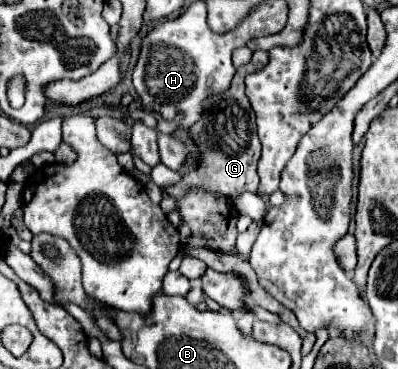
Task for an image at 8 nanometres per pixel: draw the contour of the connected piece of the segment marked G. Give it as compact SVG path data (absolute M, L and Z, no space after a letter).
M255 50L253 58L249 64L237 68L237 74L233 78L233 84L227 92L209 96L205 102L205 114L203 118L191 126L191 138L201 150L201 166L199 170L185 174L179 186L173 186L165 192L173 198L181 198L185 192L191 188L199 188L205 192L217 192L219 196L225 196L231 204L235 204L237 194L241 192L257 192L259 188L259 176L257 176L257 160L261 156L261 142L257 138L257 126L255 126L255 116L249 106L249 100L245 96L245 76L259 72L265 68L267 52Z

